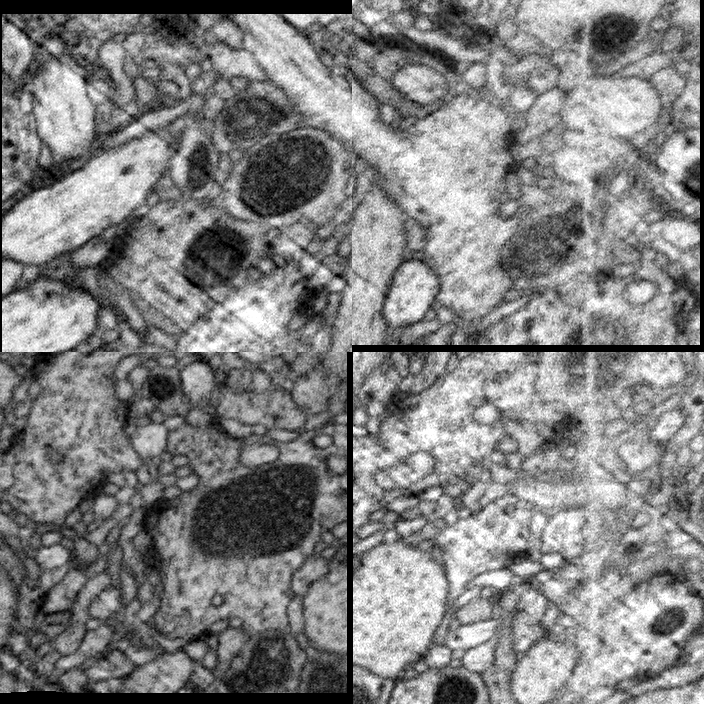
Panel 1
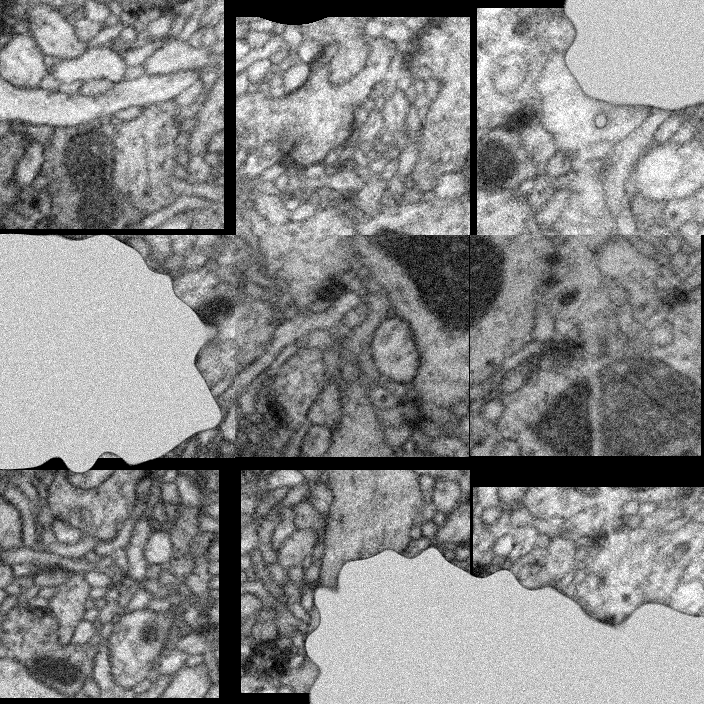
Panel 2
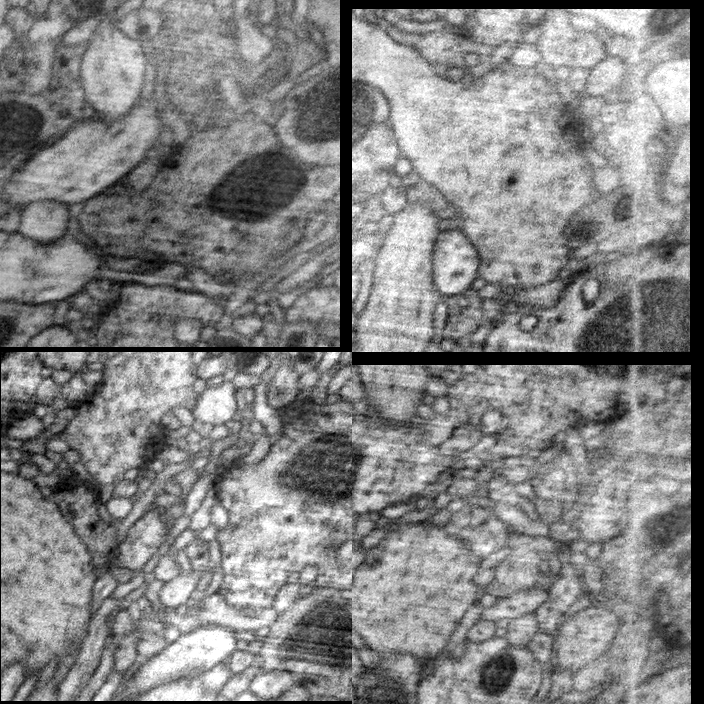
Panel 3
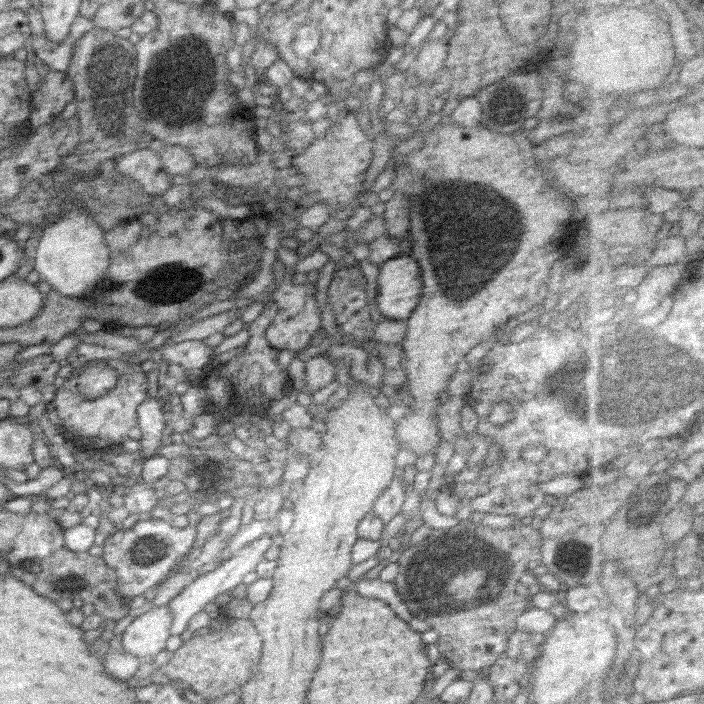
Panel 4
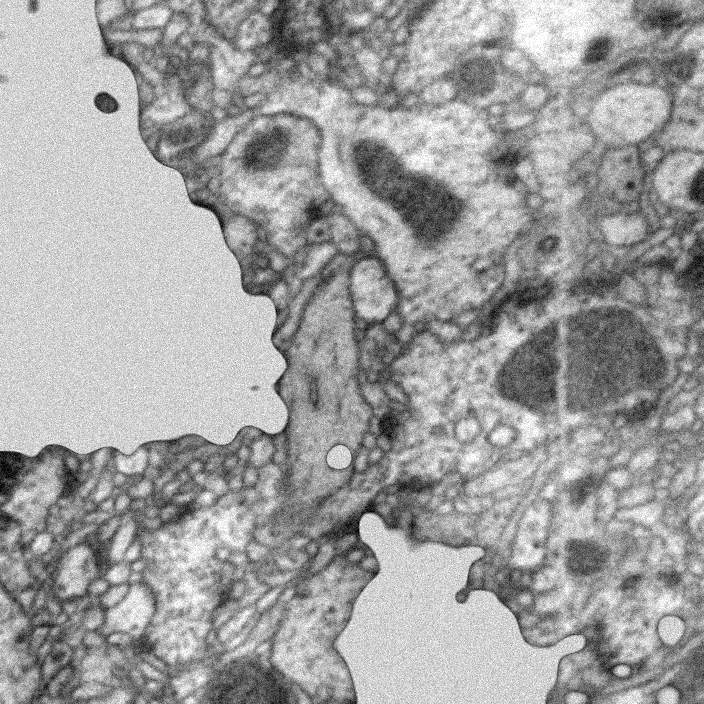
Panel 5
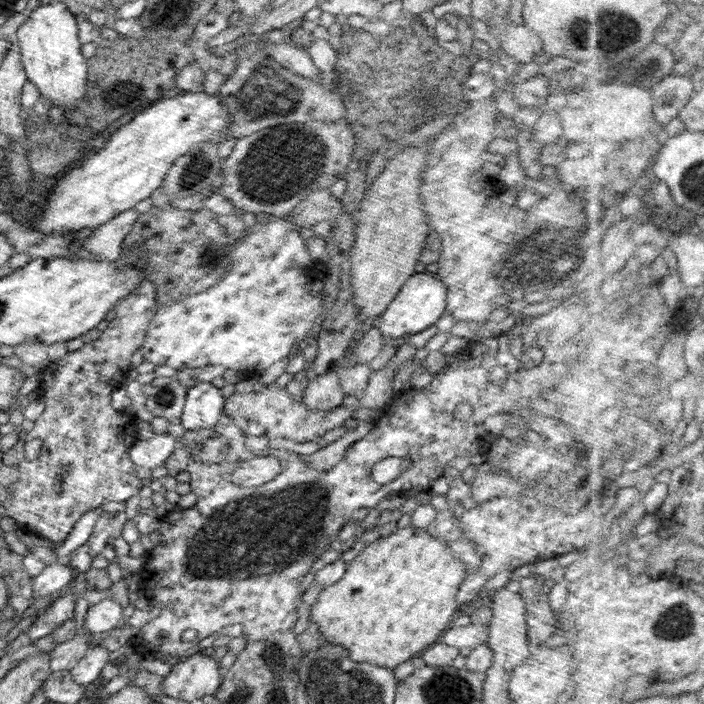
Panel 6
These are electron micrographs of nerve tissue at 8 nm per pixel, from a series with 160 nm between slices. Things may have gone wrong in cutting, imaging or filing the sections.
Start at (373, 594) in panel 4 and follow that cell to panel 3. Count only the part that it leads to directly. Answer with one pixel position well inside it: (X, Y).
(480, 529)

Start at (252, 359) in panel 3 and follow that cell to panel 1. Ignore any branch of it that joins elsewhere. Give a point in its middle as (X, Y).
(163, 386)

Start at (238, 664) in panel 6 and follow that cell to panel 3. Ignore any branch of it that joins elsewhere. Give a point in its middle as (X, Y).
(330, 648)

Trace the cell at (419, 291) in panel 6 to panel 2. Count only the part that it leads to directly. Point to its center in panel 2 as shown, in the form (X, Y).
(394, 347)

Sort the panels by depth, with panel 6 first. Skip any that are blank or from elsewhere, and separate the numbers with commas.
6, 1, 3, 5, 2, 4

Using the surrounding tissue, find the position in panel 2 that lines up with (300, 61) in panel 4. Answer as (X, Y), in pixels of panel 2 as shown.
(279, 155)

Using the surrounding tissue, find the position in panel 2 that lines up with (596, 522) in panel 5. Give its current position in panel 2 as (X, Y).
(649, 597)

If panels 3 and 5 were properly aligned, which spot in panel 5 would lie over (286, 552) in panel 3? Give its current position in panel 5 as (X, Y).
(202, 597)

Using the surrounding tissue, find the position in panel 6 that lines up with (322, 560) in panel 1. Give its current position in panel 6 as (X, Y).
(331, 574)

